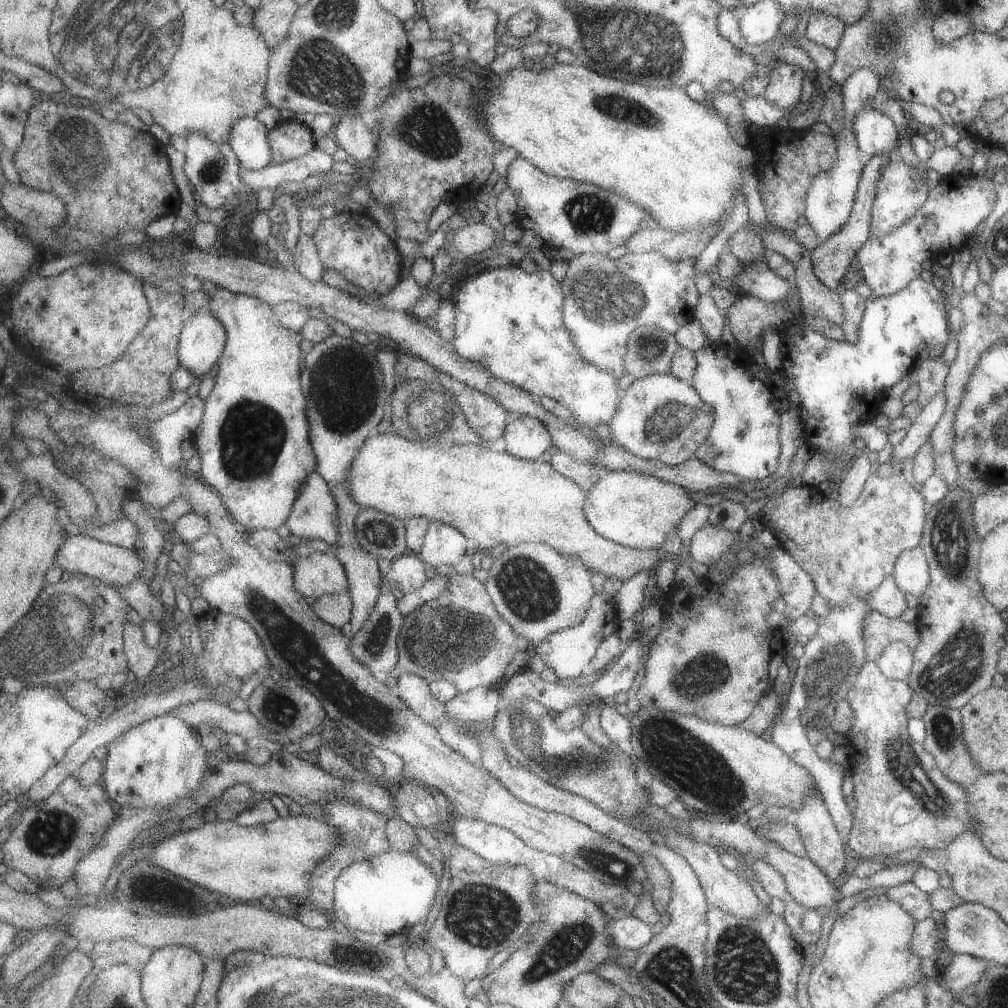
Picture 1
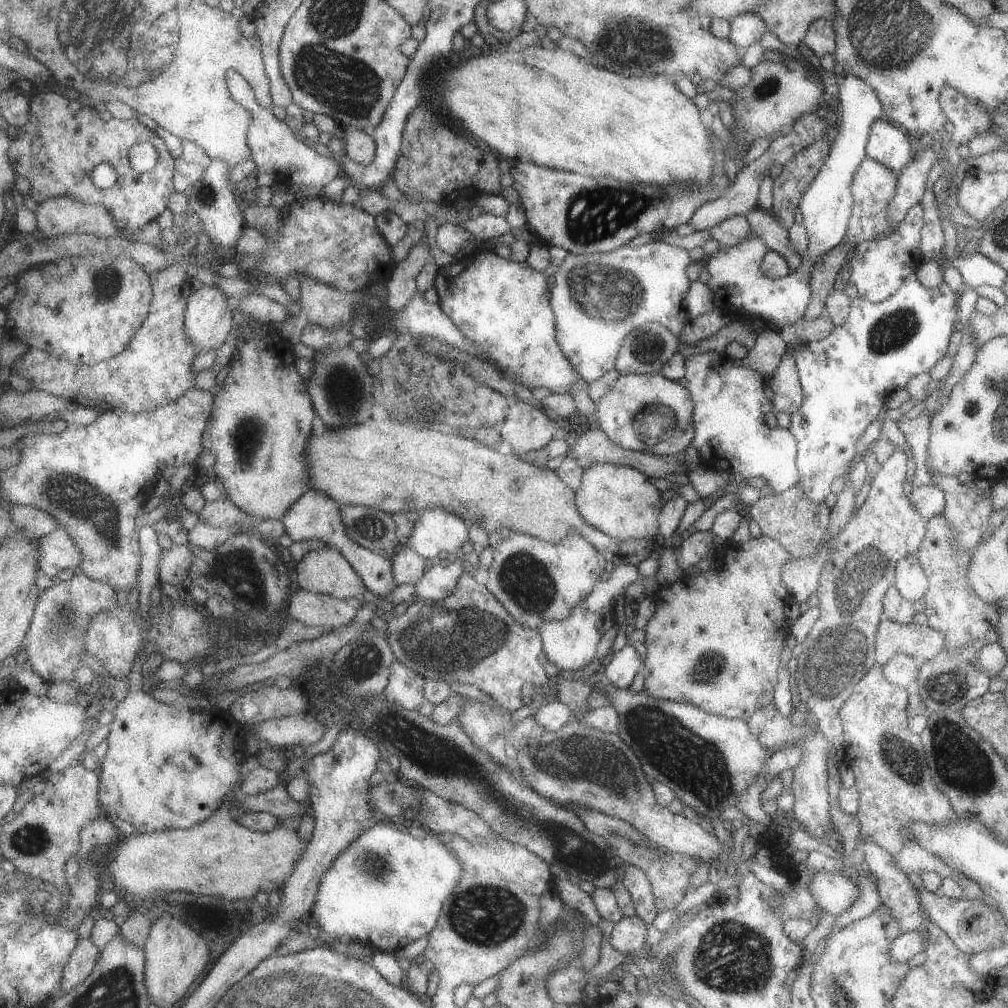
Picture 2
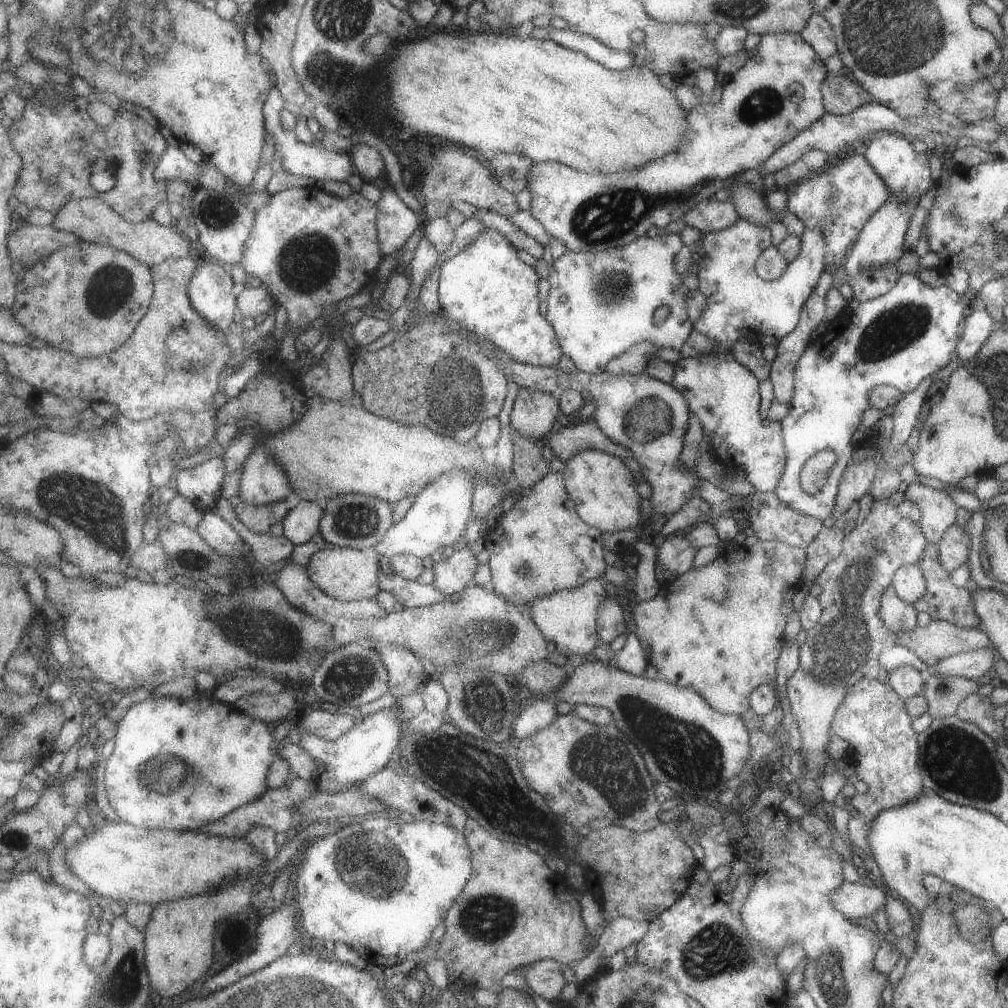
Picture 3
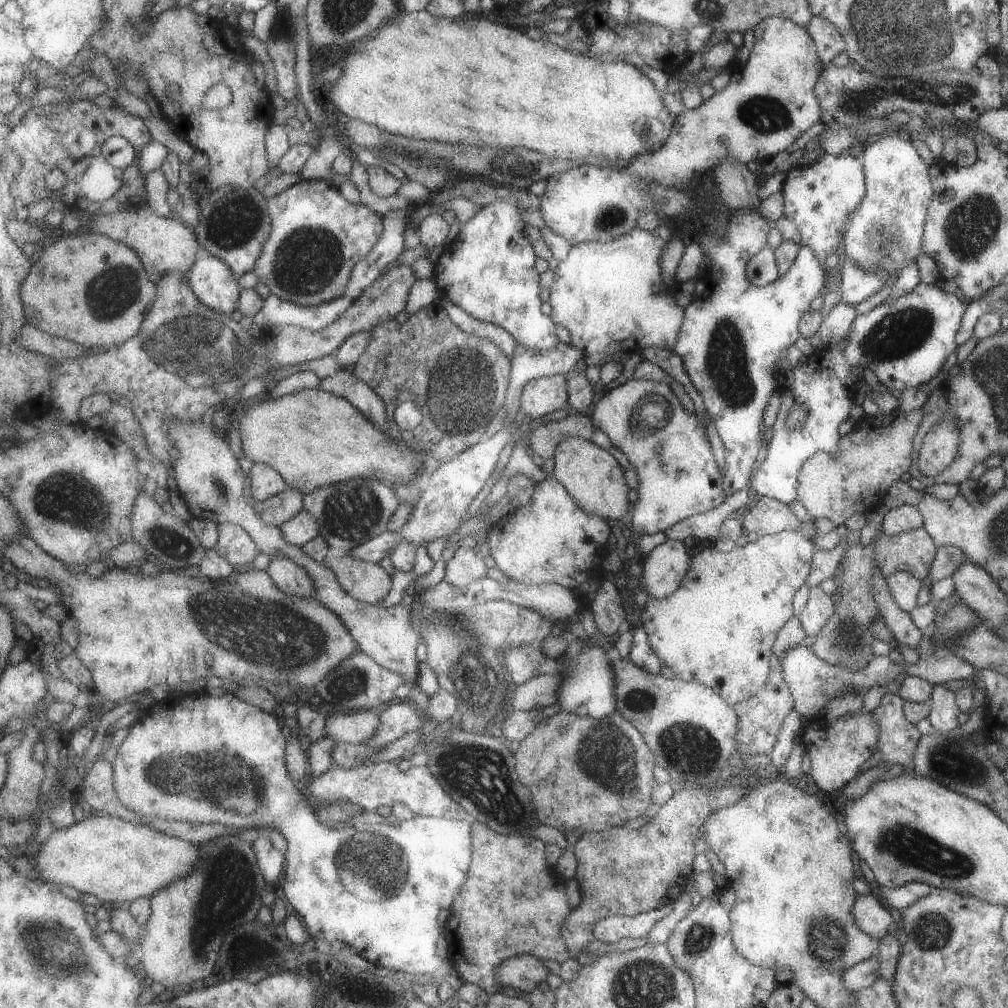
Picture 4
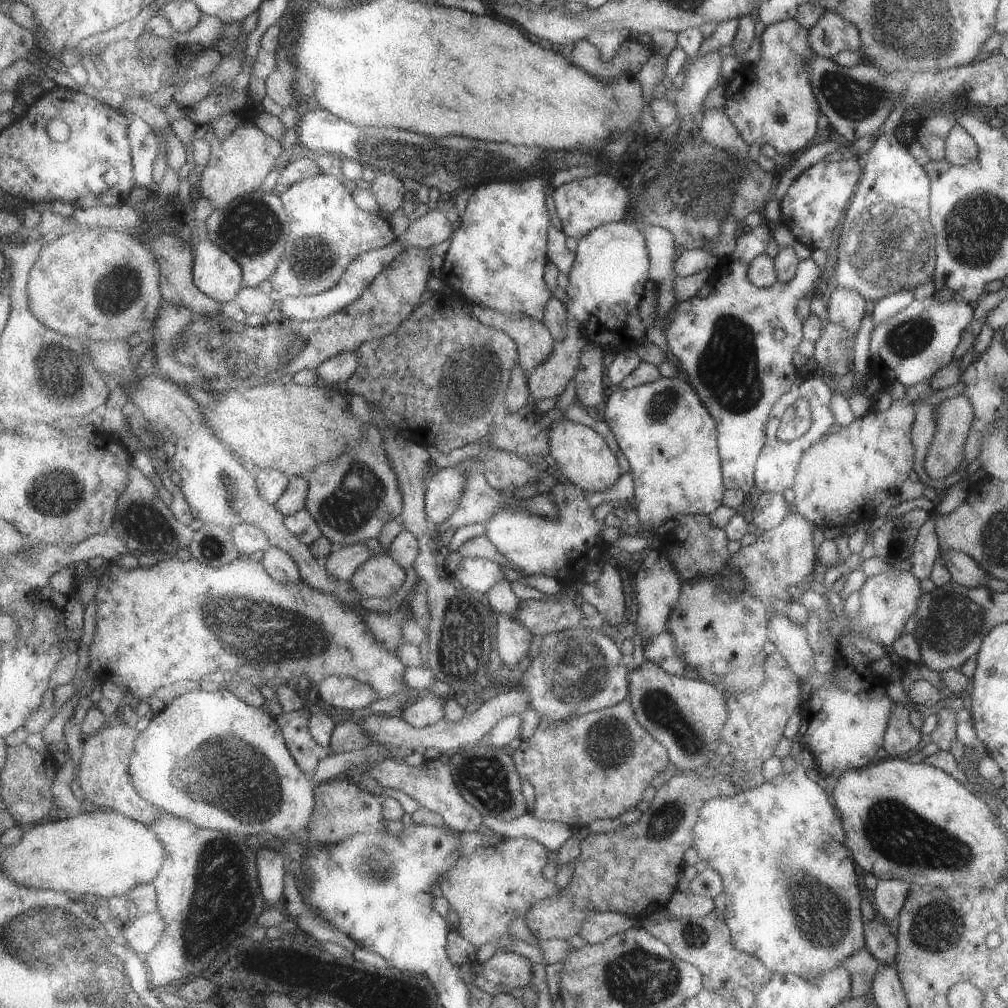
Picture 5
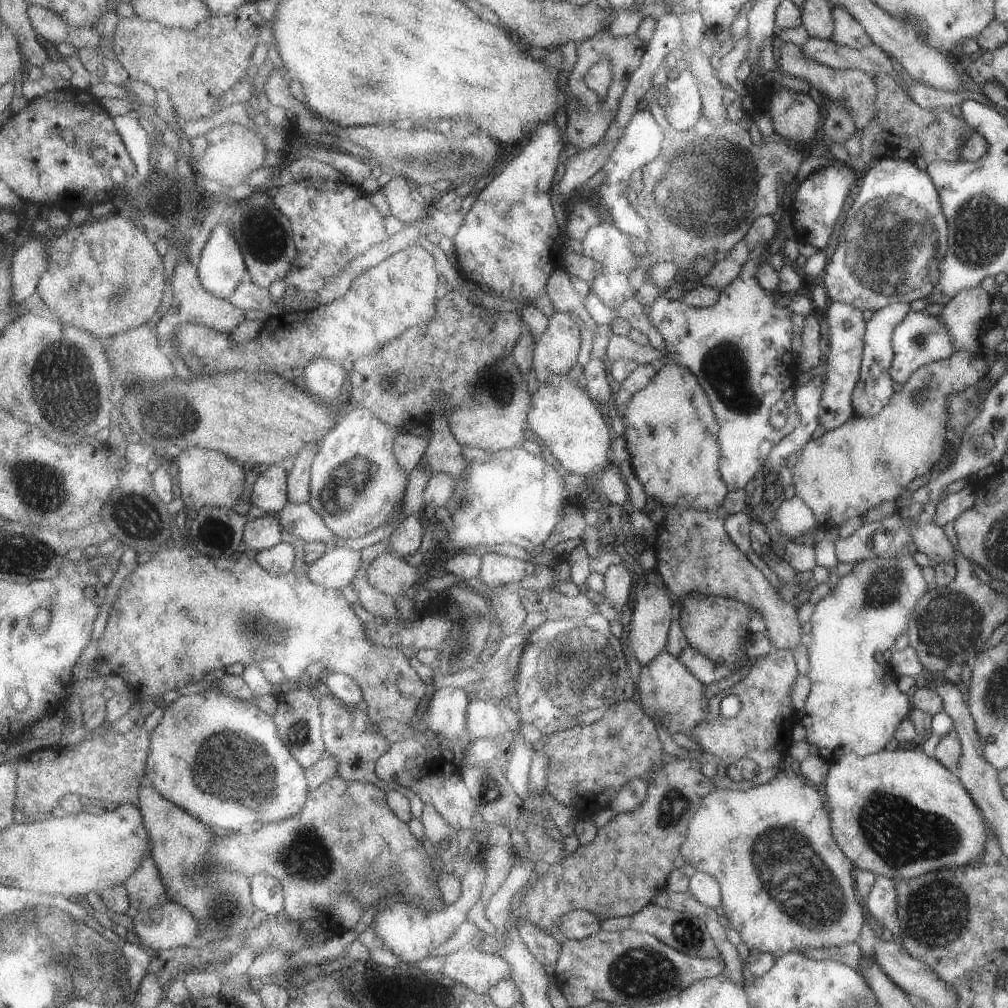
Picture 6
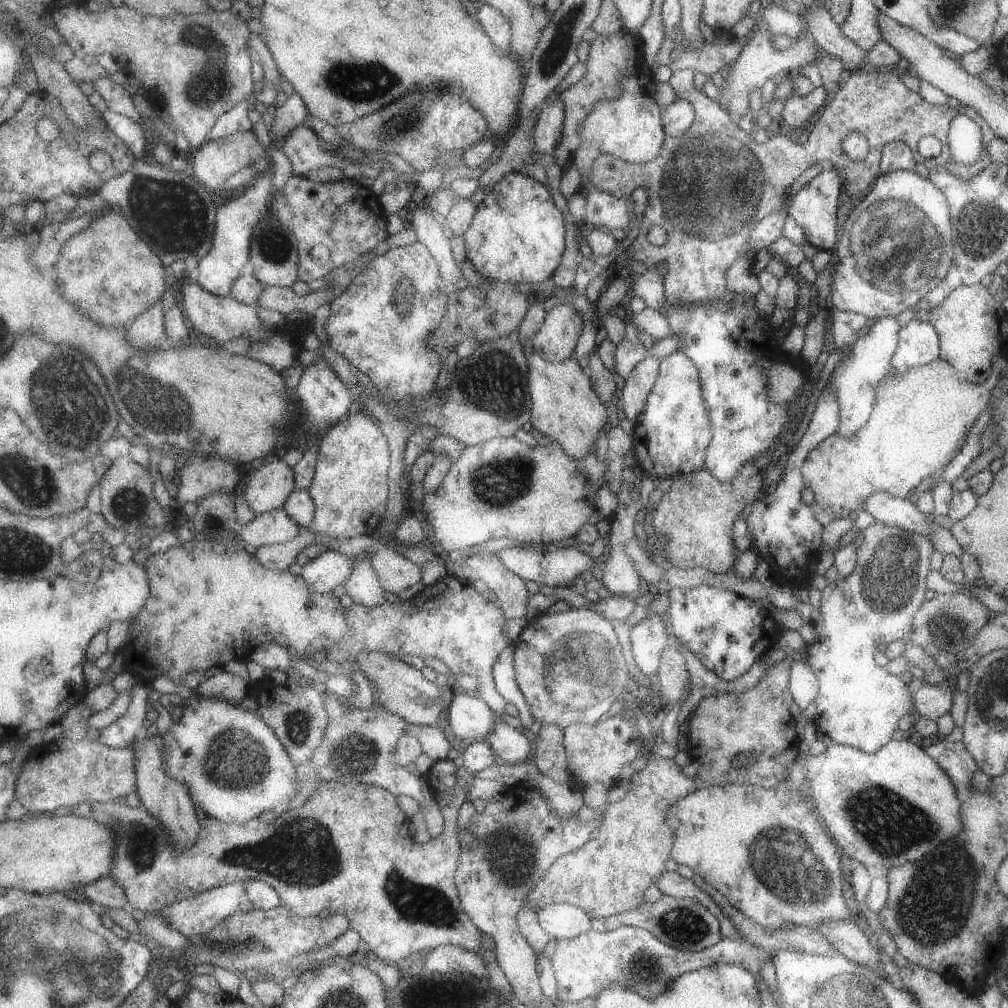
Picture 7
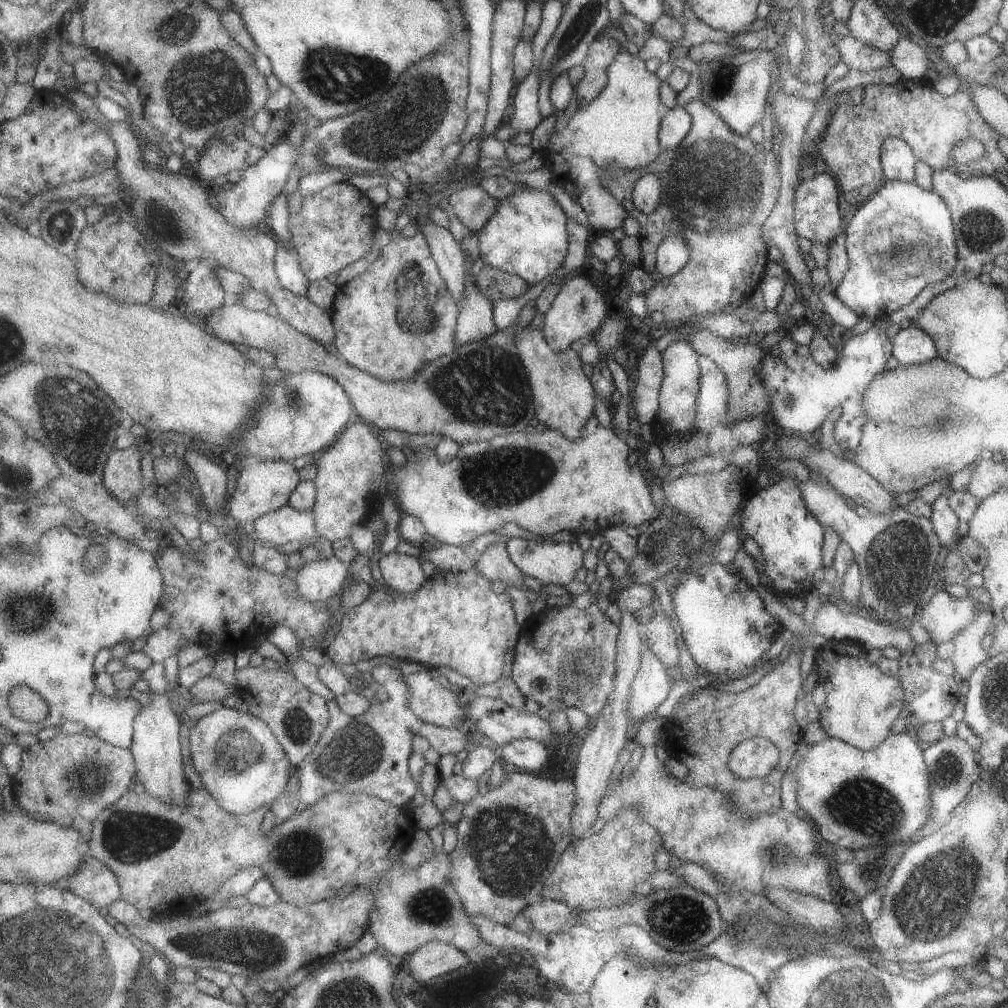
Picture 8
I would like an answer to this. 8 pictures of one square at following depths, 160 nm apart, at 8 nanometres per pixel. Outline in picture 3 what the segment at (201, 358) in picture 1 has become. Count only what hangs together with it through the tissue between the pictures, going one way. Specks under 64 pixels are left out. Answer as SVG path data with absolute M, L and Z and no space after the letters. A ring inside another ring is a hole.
M206 261L200 262L192 281L188 286L188 295L192 302L192 307L208 322L217 329L229 332L229 326L235 322L235 310L237 293L235 292L235 282L229 274L229 267L224 263L216 264Z

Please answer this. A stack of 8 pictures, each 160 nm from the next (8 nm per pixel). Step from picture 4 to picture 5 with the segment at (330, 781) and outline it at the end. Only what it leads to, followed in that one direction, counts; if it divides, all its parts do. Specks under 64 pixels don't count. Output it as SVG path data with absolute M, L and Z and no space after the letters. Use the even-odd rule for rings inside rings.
M394 758L368 765L362 769L363 772L382 787L404 792L417 799L421 807L429 809L443 816L445 826L455 830L477 830L483 822L481 812L477 810L468 800L462 797L454 778L452 770L441 760L425 760L418 767L406 766L402 762L395 762Z

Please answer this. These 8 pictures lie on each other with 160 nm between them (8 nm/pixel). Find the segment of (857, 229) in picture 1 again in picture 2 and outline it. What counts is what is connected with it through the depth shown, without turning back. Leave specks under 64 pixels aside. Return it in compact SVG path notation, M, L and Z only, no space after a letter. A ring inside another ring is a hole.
M842 242L838 246L833 246L829 253L813 265L809 281L811 300L804 311L805 320L813 320L823 314L825 298L833 289L837 272L846 266L845 263L848 261L852 248L849 244Z

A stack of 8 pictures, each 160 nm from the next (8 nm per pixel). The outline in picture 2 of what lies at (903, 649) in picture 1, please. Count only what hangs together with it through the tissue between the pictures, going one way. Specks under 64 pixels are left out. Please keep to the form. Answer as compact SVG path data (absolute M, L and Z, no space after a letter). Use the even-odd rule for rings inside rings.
M895 654L882 666L882 676L886 682L912 692L917 680L919 661L905 654Z

